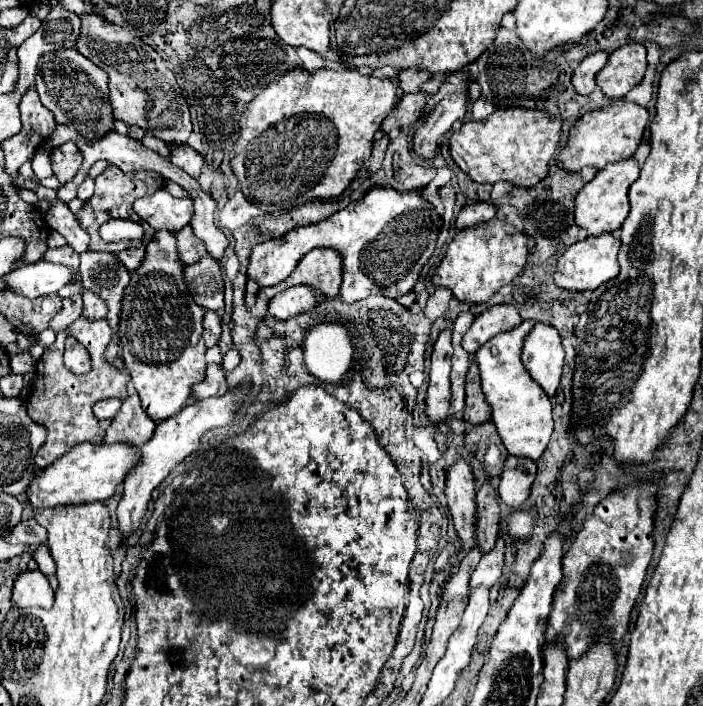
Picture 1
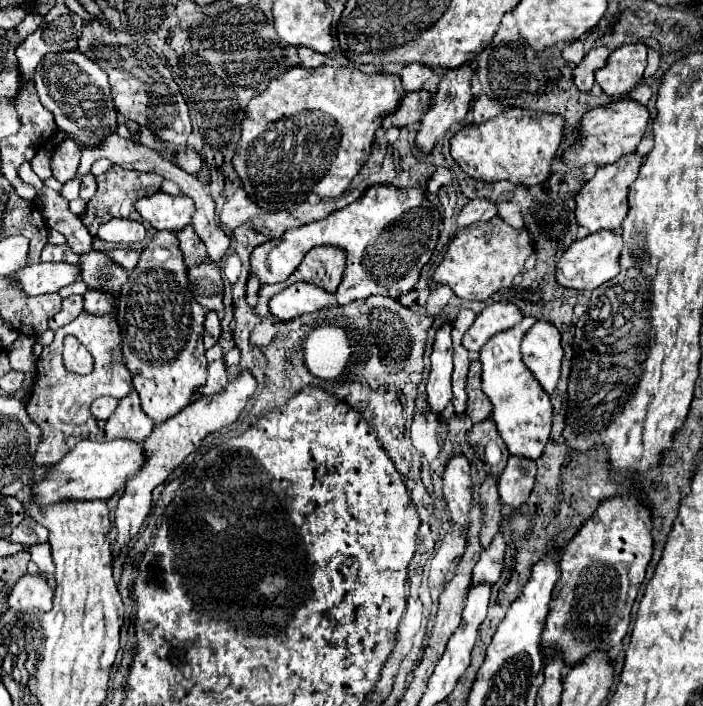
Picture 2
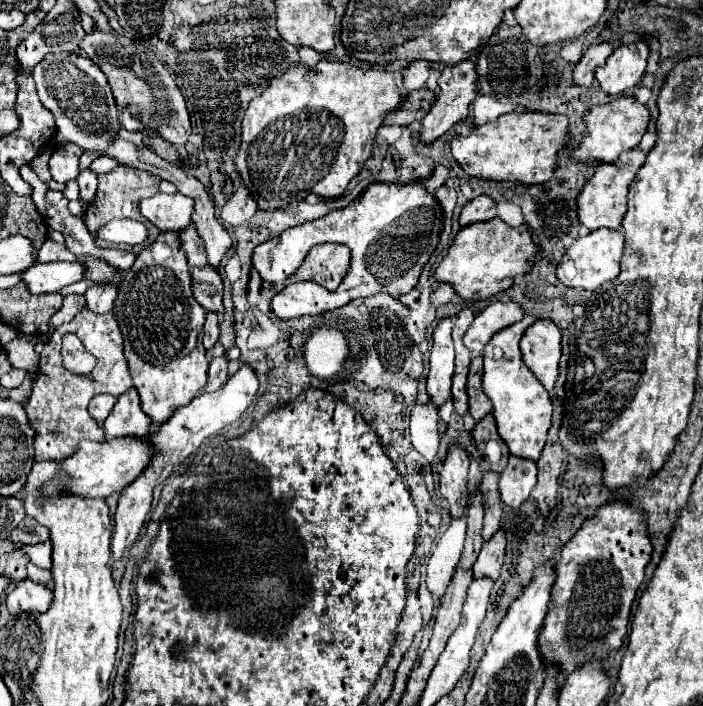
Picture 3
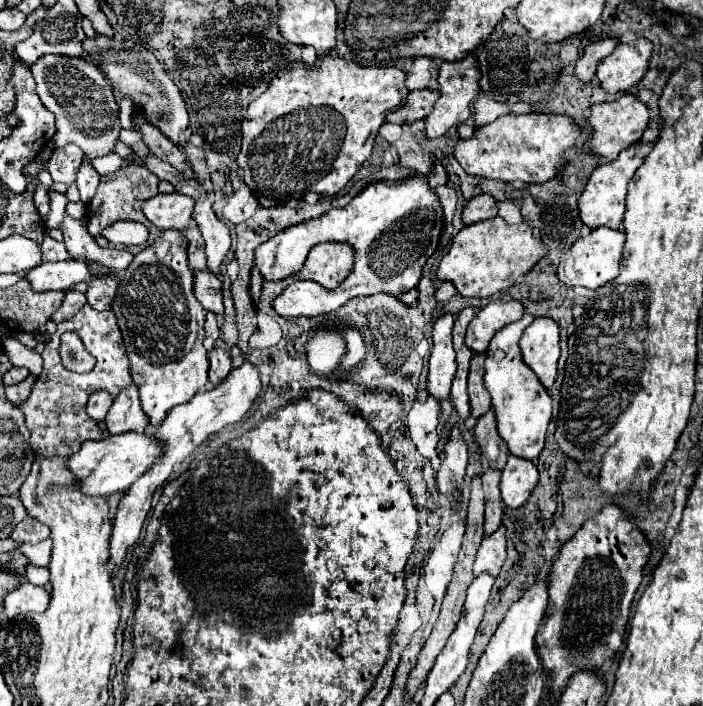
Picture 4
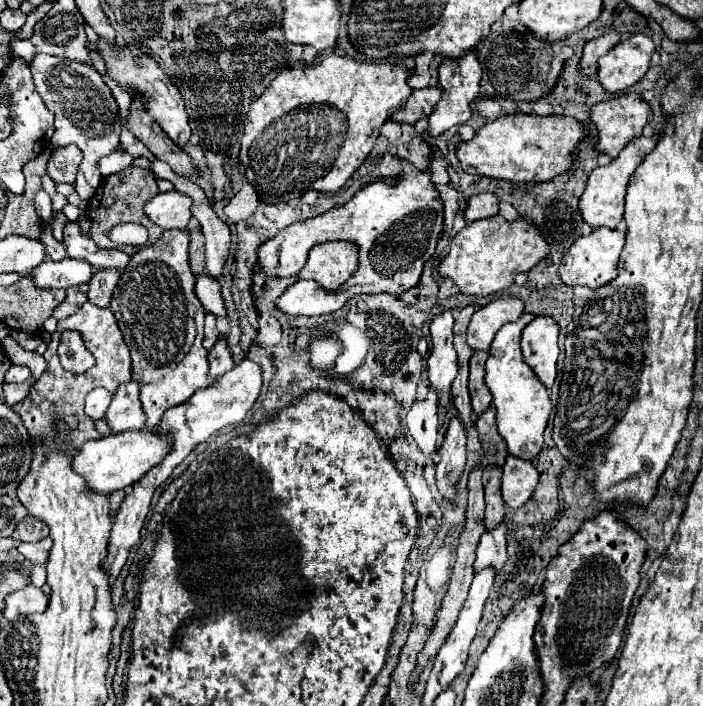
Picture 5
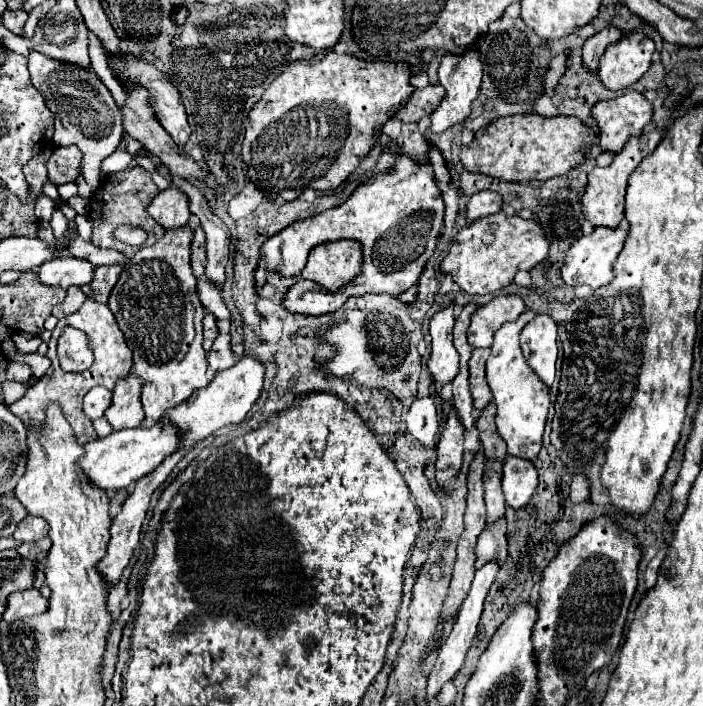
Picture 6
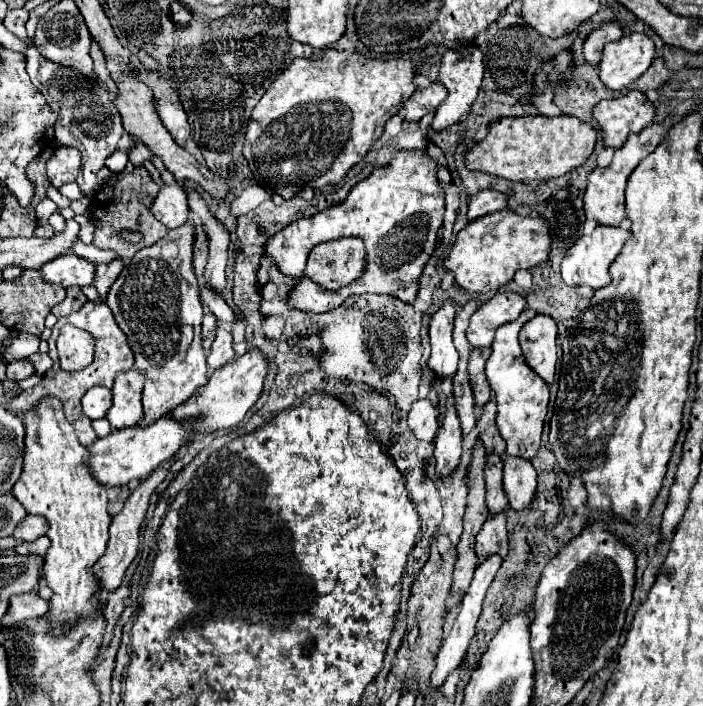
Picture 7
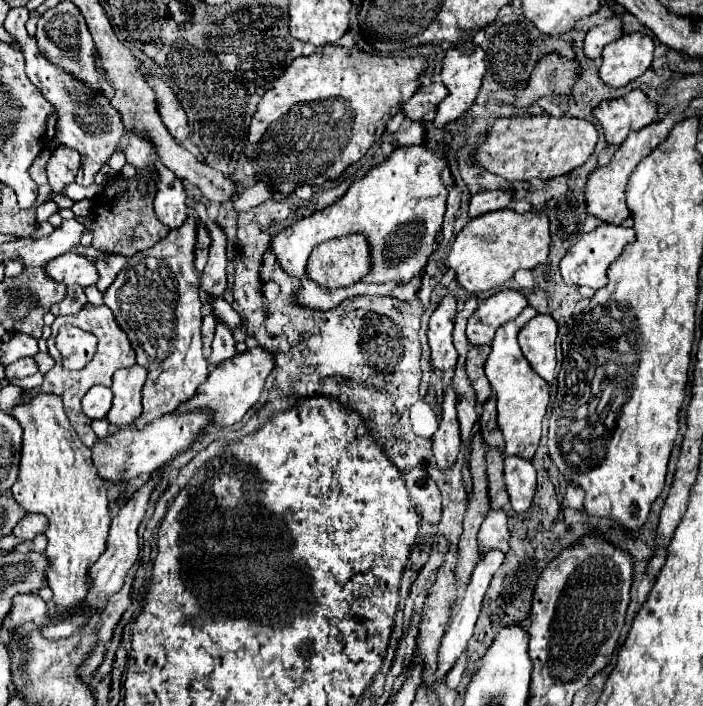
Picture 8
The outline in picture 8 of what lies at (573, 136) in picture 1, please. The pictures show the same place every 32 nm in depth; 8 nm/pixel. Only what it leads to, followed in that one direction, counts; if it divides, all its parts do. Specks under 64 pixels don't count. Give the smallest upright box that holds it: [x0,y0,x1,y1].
[594,90,658,144]

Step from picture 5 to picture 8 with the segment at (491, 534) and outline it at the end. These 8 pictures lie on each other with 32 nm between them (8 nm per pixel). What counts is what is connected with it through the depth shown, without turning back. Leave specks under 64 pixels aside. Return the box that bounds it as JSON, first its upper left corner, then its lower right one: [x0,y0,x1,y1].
[480,508,508,552]

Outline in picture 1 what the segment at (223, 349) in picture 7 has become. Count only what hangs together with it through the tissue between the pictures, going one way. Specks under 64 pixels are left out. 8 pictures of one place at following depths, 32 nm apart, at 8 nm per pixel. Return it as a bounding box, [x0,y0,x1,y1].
[192,364,228,400]

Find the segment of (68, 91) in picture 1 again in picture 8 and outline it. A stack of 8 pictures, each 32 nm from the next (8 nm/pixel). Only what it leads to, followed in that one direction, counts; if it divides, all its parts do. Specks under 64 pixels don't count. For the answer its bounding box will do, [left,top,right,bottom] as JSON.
[4,6,124,186]

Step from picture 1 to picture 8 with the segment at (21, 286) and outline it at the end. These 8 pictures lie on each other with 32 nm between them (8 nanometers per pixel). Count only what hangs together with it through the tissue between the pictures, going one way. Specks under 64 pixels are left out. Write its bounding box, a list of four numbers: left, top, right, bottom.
[46,252,100,288]

